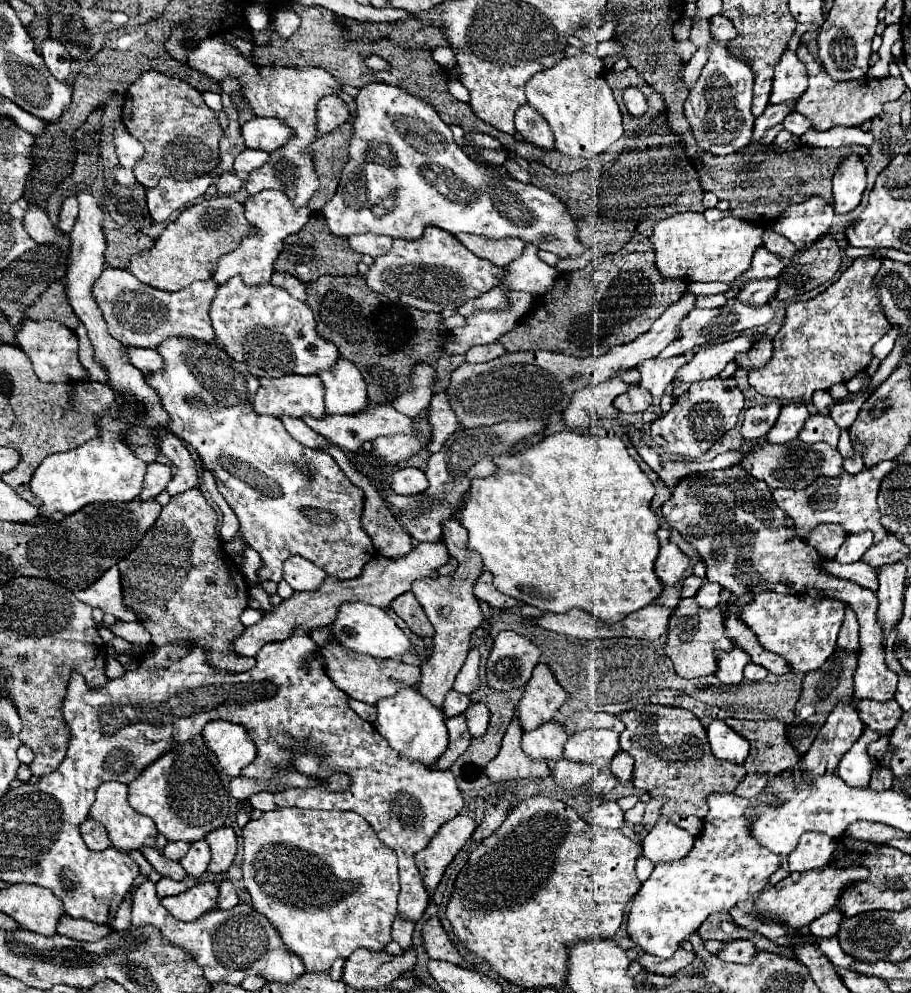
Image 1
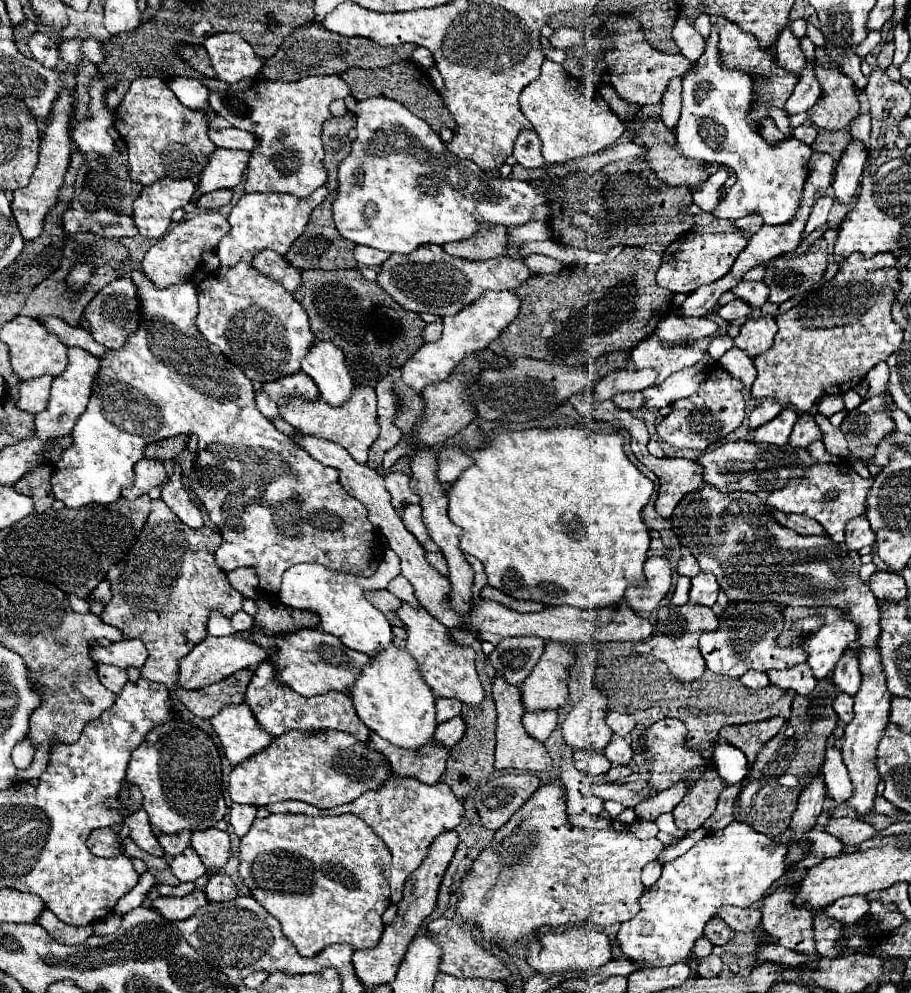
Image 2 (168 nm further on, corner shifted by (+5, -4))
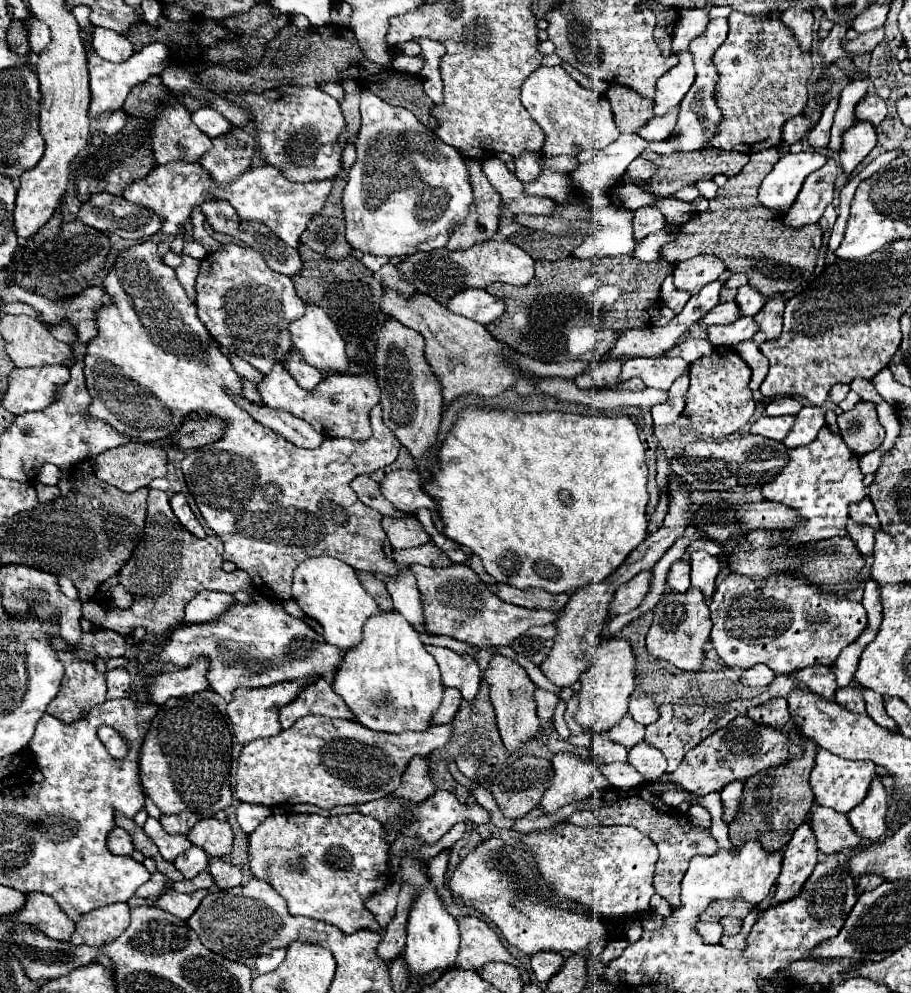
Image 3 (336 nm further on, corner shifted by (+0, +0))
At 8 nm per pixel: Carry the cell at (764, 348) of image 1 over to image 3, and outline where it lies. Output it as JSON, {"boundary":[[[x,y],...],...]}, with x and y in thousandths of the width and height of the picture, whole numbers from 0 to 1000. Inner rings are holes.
{"boundary":[[[849,299],[840,305],[840,309],[827,319],[829,325],[833,327],[833,333],[840,337],[842,343],[853,341],[857,337],[857,317],[859,317],[862,301],[859,299]]]}

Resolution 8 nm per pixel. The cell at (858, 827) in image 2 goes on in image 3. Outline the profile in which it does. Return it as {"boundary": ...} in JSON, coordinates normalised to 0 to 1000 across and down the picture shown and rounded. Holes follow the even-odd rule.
{"boundary":[[[895,811],[888,819],[888,827],[892,829],[899,857],[906,861],[939,855],[945,849],[945,843],[936,837],[930,821],[925,819]]]}

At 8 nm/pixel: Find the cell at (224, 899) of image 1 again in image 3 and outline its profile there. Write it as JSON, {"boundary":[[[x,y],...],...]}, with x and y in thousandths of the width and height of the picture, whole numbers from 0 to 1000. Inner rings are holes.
{"boundary":[[[232,865],[227,877],[234,881],[234,887],[240,895],[254,895],[254,893],[265,891],[265,877],[251,867]]]}

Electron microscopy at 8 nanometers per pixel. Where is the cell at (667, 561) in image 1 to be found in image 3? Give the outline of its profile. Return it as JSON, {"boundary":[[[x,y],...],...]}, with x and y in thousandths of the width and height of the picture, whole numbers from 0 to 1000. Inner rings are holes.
{"boundary":[[[704,575],[690,587],[684,587],[677,593],[677,597],[668,609],[671,617],[679,619],[679,617],[690,617],[690,615],[699,613],[706,607],[706,603],[710,601],[710,597],[715,595],[715,581],[717,581],[715,575]]]}

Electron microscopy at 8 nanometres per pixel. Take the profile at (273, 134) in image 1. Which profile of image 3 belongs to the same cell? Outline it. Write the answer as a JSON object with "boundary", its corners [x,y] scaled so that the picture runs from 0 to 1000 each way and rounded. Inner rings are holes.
{"boundary":[[[221,108],[218,112],[214,112],[210,116],[210,120],[232,140],[236,140],[240,136],[249,136],[249,134],[256,132],[256,126],[251,126],[243,114],[238,114],[238,112],[229,110],[229,108]]]}

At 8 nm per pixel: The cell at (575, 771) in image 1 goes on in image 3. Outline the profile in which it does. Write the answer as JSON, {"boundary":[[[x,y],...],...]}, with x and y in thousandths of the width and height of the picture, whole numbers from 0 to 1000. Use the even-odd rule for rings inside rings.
{"boundary":[[[651,738],[649,742],[649,752],[653,754],[653,760],[655,760],[655,766],[660,768],[673,768],[673,766],[688,766],[688,754],[673,748],[671,744],[662,744],[660,740]]]}

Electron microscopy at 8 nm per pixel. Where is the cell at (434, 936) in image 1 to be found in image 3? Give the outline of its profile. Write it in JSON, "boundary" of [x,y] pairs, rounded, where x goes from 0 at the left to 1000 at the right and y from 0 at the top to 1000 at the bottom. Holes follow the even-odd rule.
{"boundary":[[[502,923],[502,932],[506,938],[506,954],[499,974],[524,978],[539,968],[570,972],[532,927],[524,923]]]}

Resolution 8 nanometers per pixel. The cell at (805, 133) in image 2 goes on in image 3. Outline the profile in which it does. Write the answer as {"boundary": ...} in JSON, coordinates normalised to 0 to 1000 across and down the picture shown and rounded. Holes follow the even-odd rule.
{"boundary":[[[914,100],[906,106],[899,124],[888,132],[886,142],[890,148],[908,148],[910,146],[910,132],[912,132],[912,124],[914,124],[914,116],[917,116],[919,106],[921,106],[919,100]]]}

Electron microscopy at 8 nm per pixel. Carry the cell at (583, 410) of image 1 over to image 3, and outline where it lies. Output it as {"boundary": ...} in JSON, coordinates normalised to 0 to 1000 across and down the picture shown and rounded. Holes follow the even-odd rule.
{"boundary":[[[712,360],[712,362],[688,362],[682,370],[679,386],[693,380],[706,382],[710,390],[719,392],[734,392],[743,380],[756,374],[756,366],[750,362],[734,362],[734,360]]]}

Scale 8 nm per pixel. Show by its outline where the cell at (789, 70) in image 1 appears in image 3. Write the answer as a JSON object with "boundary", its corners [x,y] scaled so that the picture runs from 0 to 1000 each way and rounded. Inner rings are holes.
{"boundary":[[[870,3],[864,11],[857,13],[857,21],[870,31],[879,51],[890,51],[892,45],[892,15],[881,3]]]}

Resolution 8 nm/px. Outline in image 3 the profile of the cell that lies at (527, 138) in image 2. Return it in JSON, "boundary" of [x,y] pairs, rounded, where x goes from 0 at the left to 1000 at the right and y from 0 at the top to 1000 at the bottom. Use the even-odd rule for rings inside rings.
{"boundary":[[[574,152],[574,154],[565,160],[565,176],[568,176],[574,184],[585,182],[594,172],[596,172],[596,156],[594,156],[594,154]]]}

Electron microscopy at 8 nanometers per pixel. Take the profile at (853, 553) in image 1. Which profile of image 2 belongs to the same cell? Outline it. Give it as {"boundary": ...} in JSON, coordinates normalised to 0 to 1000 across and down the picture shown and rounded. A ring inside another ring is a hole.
{"boundary":[[[944,519],[940,523],[935,523],[935,527],[931,527],[931,535],[929,535],[929,547],[933,553],[942,555],[951,549],[957,549],[962,545],[959,535],[955,533],[955,527],[951,523],[951,519]]]}

